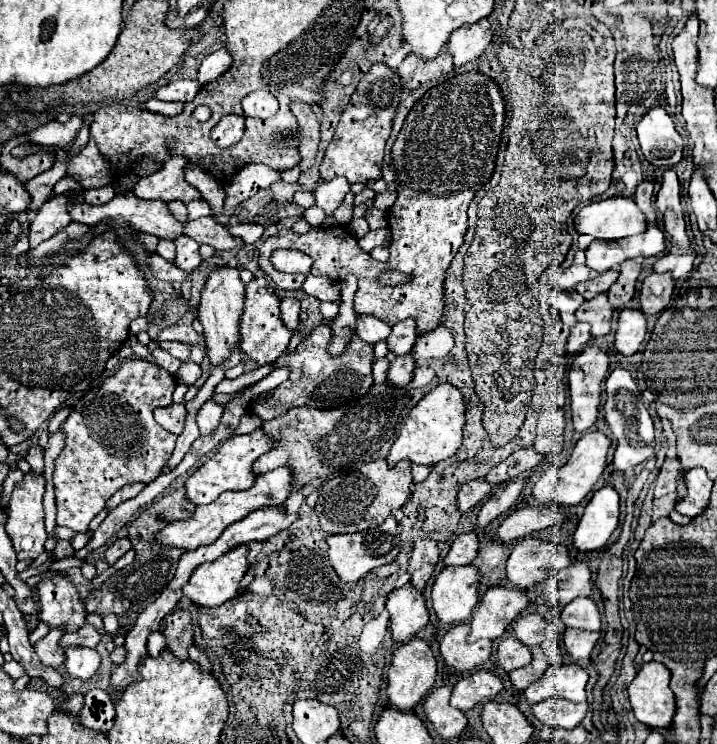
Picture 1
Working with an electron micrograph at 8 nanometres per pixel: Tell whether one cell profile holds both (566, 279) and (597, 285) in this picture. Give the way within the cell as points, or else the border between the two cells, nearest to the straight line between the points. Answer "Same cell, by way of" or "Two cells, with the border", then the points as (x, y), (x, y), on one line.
Two cells, with the border (576, 289), (578, 287), (578, 284), (585, 282)

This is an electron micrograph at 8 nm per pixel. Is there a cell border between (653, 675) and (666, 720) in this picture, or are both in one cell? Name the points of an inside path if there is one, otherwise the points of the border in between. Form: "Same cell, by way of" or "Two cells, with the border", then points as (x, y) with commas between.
Same cell, by way of (662, 708)

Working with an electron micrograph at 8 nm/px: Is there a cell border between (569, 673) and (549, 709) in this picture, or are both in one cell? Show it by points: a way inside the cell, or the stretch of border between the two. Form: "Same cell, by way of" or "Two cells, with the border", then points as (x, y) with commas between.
Two cells, with the border (532, 705), (537, 704), (538, 702), (543, 702), (544, 700), (553, 697), (565, 698), (566, 700), (575, 703), (586, 701)

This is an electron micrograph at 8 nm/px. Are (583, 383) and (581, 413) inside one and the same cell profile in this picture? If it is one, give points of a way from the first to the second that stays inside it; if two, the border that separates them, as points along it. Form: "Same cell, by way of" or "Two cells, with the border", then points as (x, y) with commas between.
Same cell, by way of (575, 398)

